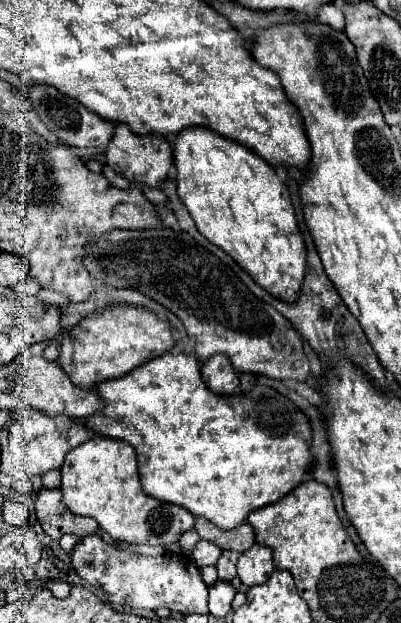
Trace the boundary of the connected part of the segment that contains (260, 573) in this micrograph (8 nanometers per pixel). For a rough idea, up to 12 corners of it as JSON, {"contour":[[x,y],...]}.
{"contour":[[253,544],[241,554],[237,574],[245,586],[265,584],[273,552]]}

